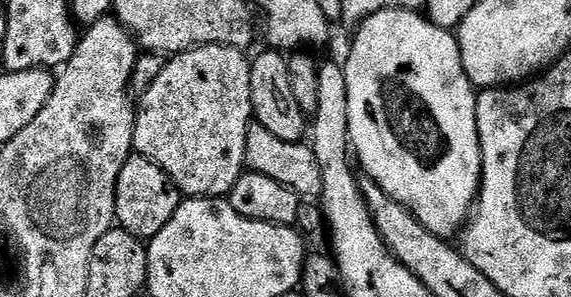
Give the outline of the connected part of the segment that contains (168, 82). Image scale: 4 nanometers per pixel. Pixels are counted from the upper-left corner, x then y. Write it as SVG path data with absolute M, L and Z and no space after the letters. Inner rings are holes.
M200 44L190 48L188 52L180 52L172 55L166 61L157 74L157 82L149 86L149 90L141 97L137 104L135 114L135 147L134 151L140 156L149 158L178 186L180 193L184 197L194 198L197 196L210 196L212 198L223 198L231 193L237 178L243 175L247 159L245 158L245 138L247 128L253 123L253 113L251 111L251 60L248 59L240 49L230 48L224 44Z

